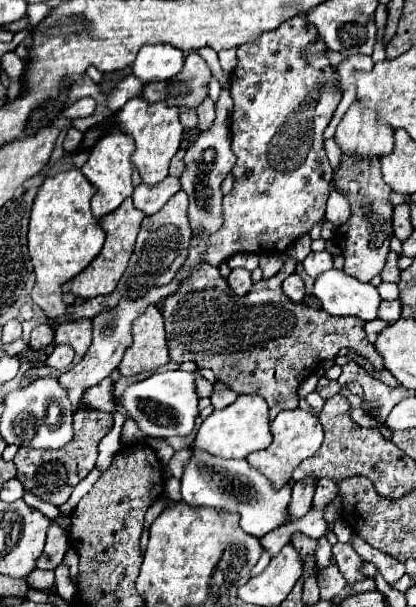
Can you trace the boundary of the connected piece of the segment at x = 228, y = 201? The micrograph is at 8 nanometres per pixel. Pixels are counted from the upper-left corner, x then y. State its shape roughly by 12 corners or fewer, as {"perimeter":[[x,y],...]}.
{"perimeter":[[313,24],[237,48],[237,162],[205,262],[325,216],[341,102]]}

